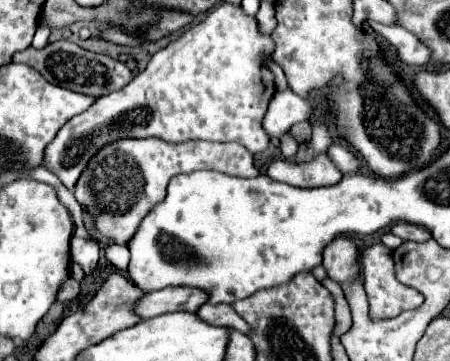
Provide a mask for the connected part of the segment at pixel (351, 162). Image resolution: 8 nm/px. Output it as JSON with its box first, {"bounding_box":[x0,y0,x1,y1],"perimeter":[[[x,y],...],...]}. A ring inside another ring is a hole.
{"bounding_box":[326,145,358,175],"perimeter":[[[330,145],[328,147],[328,151],[326,151],[326,155],[330,157],[330,161],[346,175],[350,175],[350,173],[356,173],[358,171],[358,159],[346,149],[346,147],[342,147],[342,145]]]}

